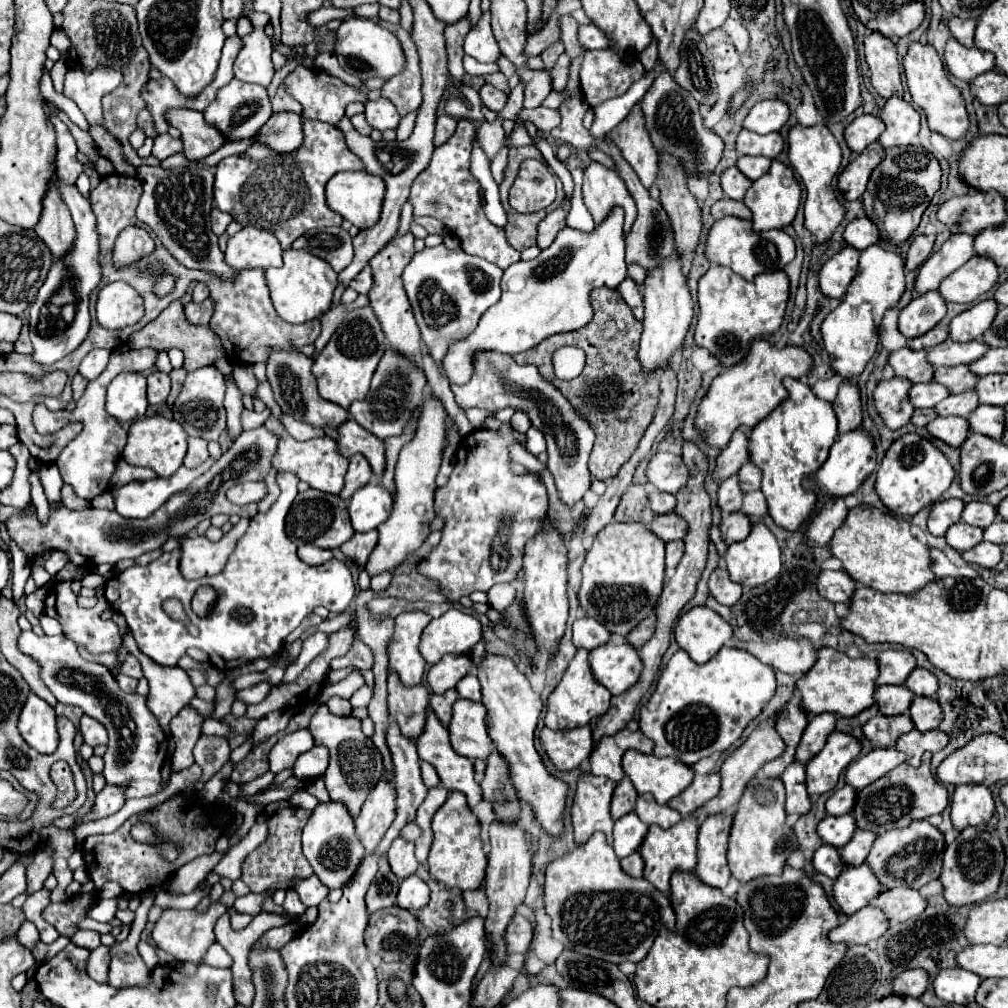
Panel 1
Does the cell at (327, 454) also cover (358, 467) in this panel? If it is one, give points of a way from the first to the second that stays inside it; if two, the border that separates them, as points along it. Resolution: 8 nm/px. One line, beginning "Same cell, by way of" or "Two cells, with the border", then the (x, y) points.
Two cells, with the border (339, 495), (339, 493), (341, 493), (341, 491), (343, 490), (345, 475), (348, 471), (348, 458)

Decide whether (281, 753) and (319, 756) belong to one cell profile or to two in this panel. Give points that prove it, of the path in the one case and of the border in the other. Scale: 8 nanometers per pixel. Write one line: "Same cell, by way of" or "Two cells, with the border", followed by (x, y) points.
Two cells, with the border (292, 768), (295, 764), (295, 761), (297, 760), (297, 757), (305, 753), (305, 751), (309, 751), (309, 749), (312, 749), (315, 745)

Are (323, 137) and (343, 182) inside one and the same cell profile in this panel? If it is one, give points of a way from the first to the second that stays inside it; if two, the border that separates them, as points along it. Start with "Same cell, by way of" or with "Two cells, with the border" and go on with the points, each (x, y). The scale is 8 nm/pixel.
Two cells, with the border (344, 220), (339, 213), (335, 213), (327, 207), (325, 185), (335, 173), (364, 170)

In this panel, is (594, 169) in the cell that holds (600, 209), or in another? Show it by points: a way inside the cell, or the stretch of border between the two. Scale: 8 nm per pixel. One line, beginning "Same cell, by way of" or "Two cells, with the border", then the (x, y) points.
Same cell, by way of (595, 205)

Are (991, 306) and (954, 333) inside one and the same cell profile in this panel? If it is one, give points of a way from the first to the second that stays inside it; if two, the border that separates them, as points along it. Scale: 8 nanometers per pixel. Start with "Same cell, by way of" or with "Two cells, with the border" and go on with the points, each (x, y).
Same cell, by way of (971, 318)

